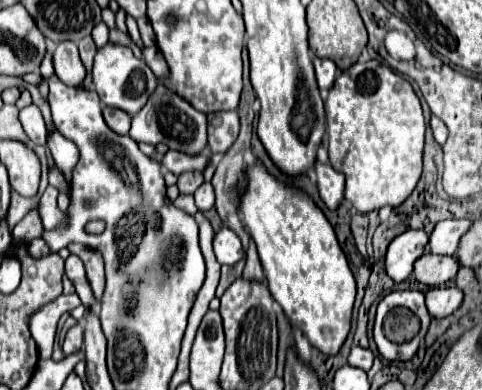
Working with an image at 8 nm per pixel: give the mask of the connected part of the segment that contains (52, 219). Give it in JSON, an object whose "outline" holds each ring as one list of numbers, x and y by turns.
{"outline":[[48,185,46,191,44,191,42,197,40,197,38,213,40,213,40,219,42,219,44,229,58,227,58,225,64,221,64,211,58,209,58,205,56,205,56,197,58,197,58,189,52,187,52,185]]}

